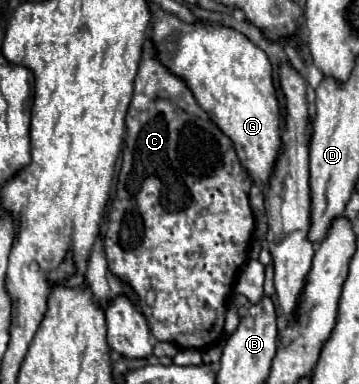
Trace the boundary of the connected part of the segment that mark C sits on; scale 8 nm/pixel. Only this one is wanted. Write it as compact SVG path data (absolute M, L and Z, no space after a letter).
M151 40L145 42L145 54L143 54L141 64L139 64L139 72L137 72L137 78L135 78L133 100L129 104L125 124L127 124L127 140L125 140L125 148L123 148L123 164L121 164L117 192L115 192L115 198L111 202L111 212L109 212L107 232L105 232L105 256L107 256L109 270L135 290L135 294L139 296L139 308L149 322L151 334L159 342L171 342L171 344L175 344L177 348L183 348L183 350L185 348L197 348L197 350L207 348L207 346L211 346L211 344L215 344L223 338L223 324L225 324L229 296L231 296L231 290L233 290L233 284L235 284L235 274L249 258L247 256L249 254L249 244L251 244L253 230L255 230L255 220L253 220L253 212L249 208L249 198L247 198L247 190L251 188L249 174L241 166L241 162L235 154L233 142L209 120L207 112L203 108L199 108L197 100L193 98L193 94L185 86L185 82L181 78L173 76L159 60L155 60Z

